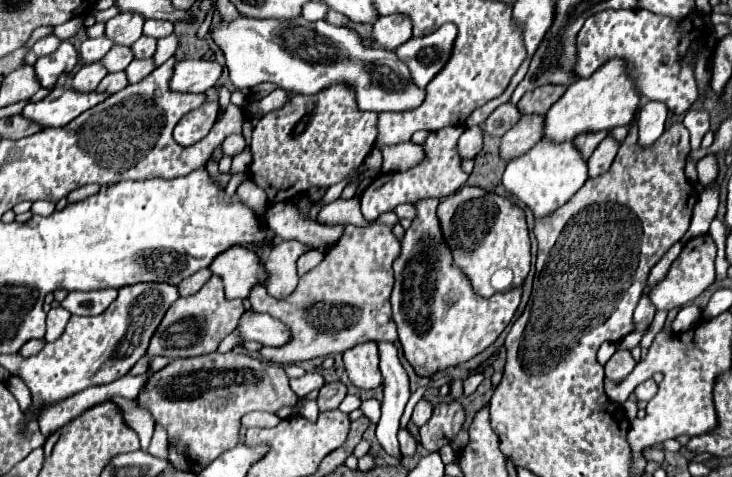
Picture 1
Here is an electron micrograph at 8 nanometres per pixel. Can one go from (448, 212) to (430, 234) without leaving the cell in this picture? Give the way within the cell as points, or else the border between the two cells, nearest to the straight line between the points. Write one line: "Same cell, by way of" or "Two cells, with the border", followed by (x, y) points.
Two cells, with the border (441, 199), (437, 207), (441, 231), (443, 231), (445, 243), (448, 244), (452, 251), (454, 264), (460, 267), (466, 276)

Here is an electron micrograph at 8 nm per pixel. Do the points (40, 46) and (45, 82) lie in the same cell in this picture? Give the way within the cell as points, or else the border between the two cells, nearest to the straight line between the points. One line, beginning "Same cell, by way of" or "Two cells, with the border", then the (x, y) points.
Two cells, with the border (39, 57), (47, 56), (48, 54), (52, 54), (52, 52), (55, 52), (60, 47), (61, 41)

